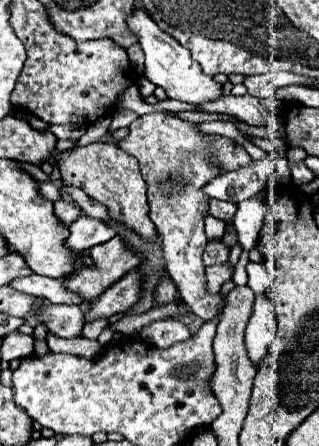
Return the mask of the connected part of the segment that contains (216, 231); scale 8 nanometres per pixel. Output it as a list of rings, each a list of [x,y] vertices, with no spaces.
[[[213,216],[205,218],[205,234],[209,240],[219,240],[225,234],[225,224]]]

